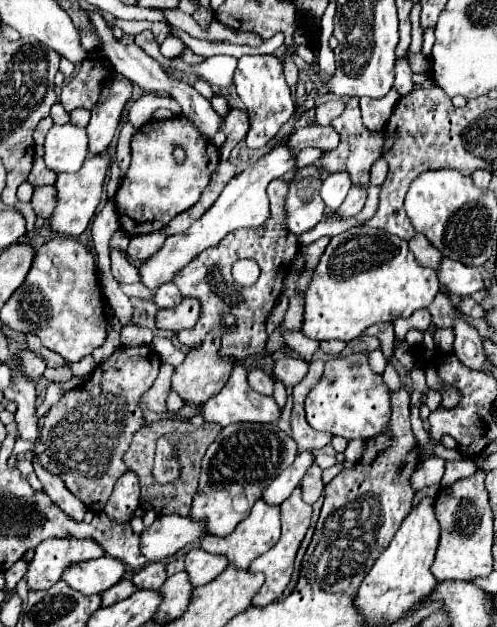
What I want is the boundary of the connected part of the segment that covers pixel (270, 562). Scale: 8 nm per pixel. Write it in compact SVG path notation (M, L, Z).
M296 487L296 493L292 493L292 495L280 505L282 535L280 535L278 543L276 543L270 551L266 551L266 553L260 555L258 559L254 559L252 565L248 567L250 573L264 573L264 575L266 575L266 581L264 581L262 589L254 595L252 605L258 605L258 607L270 605L270 603L274 603L274 601L284 593L284 589L288 587L290 577L292 577L292 571L294 571L296 553L298 553L298 549L300 549L300 543L302 543L308 527L310 527L310 515L312 515L312 507L302 501L302 497L300 497L300 487Z

